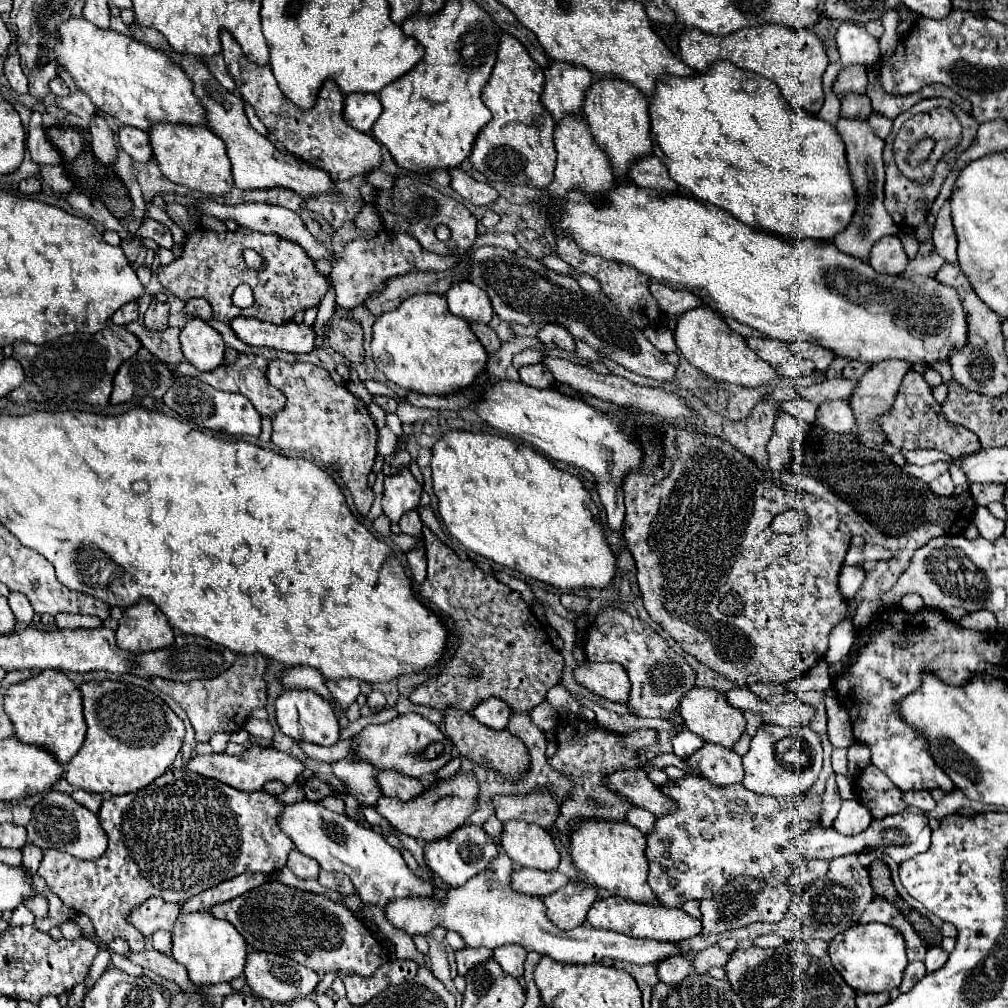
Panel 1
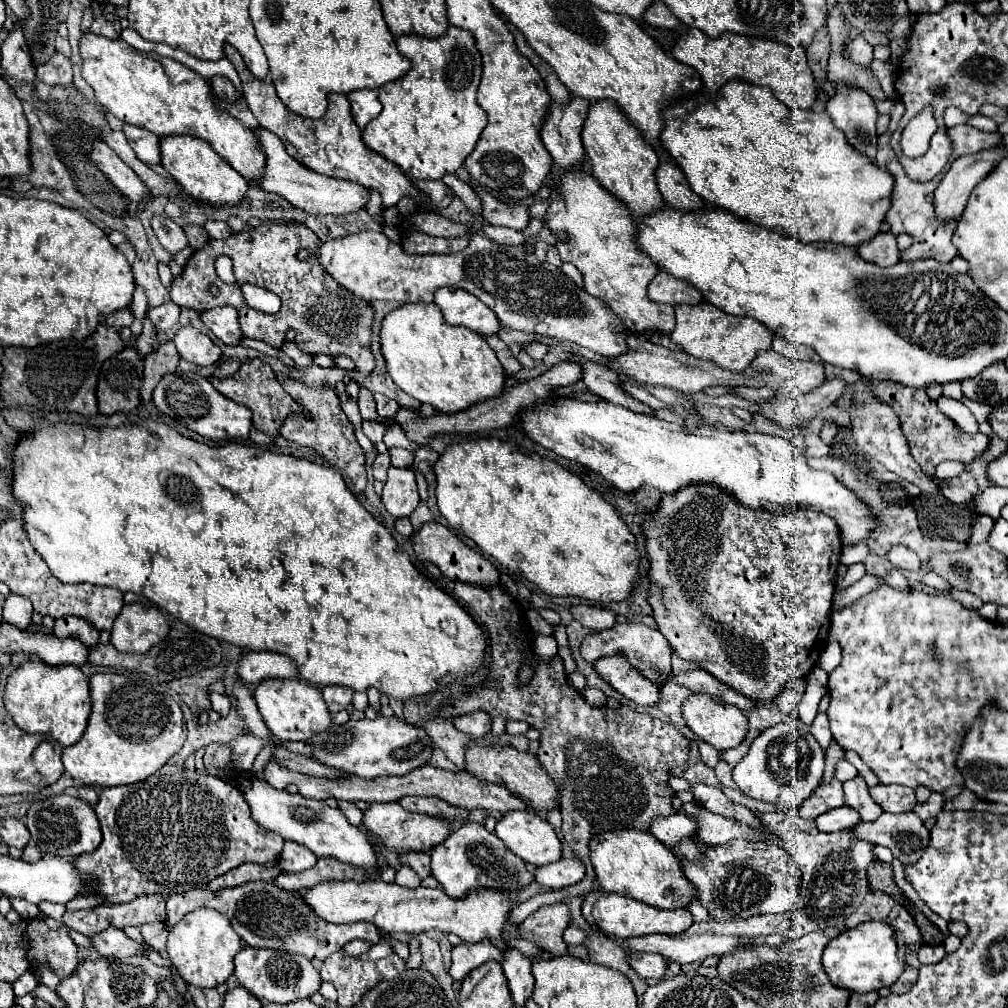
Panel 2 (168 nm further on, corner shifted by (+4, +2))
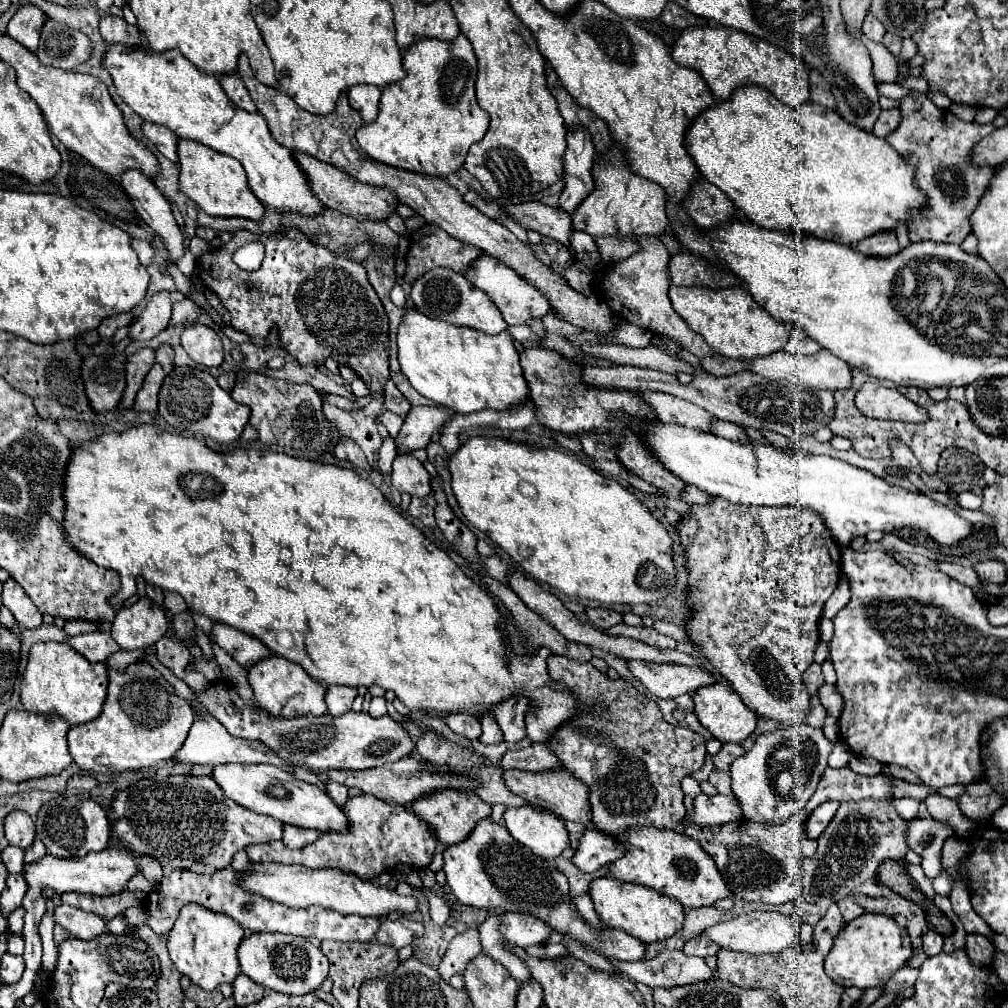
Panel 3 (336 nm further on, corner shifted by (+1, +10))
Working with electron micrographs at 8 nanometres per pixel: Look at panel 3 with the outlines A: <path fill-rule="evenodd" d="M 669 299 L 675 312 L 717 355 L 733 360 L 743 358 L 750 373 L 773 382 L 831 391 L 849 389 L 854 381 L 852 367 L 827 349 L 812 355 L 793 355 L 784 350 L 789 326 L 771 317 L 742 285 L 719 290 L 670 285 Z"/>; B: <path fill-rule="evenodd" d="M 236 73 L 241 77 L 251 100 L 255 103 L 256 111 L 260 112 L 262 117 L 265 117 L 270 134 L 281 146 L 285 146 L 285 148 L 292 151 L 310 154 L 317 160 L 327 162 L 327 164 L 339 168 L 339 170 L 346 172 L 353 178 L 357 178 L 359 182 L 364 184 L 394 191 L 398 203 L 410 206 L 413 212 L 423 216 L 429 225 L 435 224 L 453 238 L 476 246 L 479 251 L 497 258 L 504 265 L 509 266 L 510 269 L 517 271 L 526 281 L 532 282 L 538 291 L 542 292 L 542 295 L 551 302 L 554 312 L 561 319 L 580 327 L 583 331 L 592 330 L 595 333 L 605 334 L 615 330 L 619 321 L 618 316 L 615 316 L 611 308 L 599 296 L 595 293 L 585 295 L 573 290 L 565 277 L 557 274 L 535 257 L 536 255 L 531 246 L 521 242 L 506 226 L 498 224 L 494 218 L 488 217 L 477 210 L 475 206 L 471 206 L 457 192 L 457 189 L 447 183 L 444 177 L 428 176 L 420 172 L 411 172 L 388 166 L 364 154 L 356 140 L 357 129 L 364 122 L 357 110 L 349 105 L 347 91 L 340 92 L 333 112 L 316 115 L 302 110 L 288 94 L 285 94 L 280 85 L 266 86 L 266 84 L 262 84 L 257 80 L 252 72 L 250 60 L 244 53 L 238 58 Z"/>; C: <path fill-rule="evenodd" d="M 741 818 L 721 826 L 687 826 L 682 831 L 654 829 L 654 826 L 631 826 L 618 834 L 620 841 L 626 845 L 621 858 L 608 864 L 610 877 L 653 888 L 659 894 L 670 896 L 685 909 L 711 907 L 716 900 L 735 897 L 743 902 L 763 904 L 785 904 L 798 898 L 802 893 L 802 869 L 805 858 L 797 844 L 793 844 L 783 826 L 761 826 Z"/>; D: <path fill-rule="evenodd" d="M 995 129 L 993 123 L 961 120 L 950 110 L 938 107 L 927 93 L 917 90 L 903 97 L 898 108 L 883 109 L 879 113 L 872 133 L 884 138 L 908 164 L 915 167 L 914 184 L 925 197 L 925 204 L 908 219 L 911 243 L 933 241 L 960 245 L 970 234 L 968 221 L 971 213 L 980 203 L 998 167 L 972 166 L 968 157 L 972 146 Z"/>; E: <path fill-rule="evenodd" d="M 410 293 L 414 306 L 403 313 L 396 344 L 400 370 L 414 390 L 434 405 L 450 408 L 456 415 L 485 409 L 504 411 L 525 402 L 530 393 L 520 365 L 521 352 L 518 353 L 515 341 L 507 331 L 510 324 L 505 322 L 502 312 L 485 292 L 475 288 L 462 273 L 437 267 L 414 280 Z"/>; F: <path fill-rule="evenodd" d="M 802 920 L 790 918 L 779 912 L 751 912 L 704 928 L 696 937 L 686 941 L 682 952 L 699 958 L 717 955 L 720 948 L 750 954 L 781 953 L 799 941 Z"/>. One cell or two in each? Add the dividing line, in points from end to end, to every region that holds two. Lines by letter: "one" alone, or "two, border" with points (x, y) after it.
A: two, border (783, 349), (764, 355), (745, 360)
B: one
C: two, border (682, 831), (692, 837), (710, 857), (732, 896)
D: two, border (898, 108), (900, 113), (898, 124), (883, 137)
E: two, border (414, 306), (430, 317), (448, 321), (454, 325), (466, 325), (489, 334), (506, 331)
F: two, border (697, 936), (715, 942), (720, 947)

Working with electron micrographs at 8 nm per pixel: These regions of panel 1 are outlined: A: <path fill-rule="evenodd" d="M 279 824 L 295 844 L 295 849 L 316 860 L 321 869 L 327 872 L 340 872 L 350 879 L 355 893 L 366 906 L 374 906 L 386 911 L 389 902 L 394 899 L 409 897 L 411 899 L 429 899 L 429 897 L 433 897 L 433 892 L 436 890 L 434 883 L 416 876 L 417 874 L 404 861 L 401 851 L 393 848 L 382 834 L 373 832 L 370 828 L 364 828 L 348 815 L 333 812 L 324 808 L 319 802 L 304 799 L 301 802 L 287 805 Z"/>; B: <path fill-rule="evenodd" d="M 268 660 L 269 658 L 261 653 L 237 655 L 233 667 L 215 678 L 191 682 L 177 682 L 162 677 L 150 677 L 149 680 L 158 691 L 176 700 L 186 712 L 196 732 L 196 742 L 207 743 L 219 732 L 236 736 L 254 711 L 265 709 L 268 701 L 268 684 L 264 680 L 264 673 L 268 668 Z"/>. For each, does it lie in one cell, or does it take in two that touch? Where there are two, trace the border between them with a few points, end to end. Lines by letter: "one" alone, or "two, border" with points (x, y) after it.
A: one
B: one

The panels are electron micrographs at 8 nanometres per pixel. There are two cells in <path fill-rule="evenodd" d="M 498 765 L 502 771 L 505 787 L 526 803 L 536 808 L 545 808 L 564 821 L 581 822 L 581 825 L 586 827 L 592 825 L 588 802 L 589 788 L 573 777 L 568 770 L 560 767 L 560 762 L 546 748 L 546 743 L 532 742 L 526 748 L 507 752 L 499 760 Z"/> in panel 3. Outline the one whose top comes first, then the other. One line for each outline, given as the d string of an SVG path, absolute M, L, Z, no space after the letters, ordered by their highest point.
M532 742L526 748L505 753L498 765L501 770L519 769L532 772L551 770L560 767L560 762L546 748L546 743Z
M559 767L540 772L519 769L501 771L505 787L526 803L530 803L536 808L545 808L546 811L552 812L564 821L581 822L581 825L586 827L592 825L588 802L589 788L585 786L585 783L573 777L568 770Z

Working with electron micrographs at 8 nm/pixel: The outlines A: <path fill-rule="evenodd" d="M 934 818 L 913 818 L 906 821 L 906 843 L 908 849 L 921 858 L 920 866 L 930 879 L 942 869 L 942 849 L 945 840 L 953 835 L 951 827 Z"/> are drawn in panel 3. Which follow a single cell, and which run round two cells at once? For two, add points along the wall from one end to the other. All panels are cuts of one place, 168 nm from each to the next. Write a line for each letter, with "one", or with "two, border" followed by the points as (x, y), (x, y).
A: one

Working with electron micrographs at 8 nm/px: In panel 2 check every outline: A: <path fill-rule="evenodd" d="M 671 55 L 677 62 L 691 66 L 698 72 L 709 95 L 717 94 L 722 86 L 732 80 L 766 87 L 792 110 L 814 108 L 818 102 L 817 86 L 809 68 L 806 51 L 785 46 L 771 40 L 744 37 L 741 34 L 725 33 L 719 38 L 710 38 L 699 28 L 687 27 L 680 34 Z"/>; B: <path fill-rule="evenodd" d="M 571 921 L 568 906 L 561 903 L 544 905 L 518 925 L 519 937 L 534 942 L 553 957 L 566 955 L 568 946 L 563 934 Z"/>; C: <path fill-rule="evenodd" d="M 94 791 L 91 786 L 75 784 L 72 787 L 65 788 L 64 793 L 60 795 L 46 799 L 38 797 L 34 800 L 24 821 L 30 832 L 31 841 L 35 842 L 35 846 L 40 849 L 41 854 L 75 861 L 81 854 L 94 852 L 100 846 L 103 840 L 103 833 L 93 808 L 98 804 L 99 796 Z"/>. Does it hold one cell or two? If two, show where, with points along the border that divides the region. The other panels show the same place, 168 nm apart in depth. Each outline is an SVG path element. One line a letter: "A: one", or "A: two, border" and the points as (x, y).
A: one
B: one
C: two, border (64, 793), (79, 797), (92, 806)

